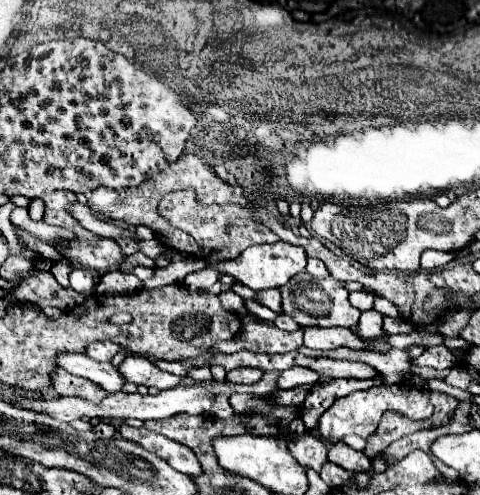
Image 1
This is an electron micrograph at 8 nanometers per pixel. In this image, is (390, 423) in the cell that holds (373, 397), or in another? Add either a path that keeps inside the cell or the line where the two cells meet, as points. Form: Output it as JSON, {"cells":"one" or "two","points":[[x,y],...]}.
{"cells":"two","points":[[365,439],[368,439],[376,431],[385,411],[396,411],[412,420],[430,418],[434,412]]}

